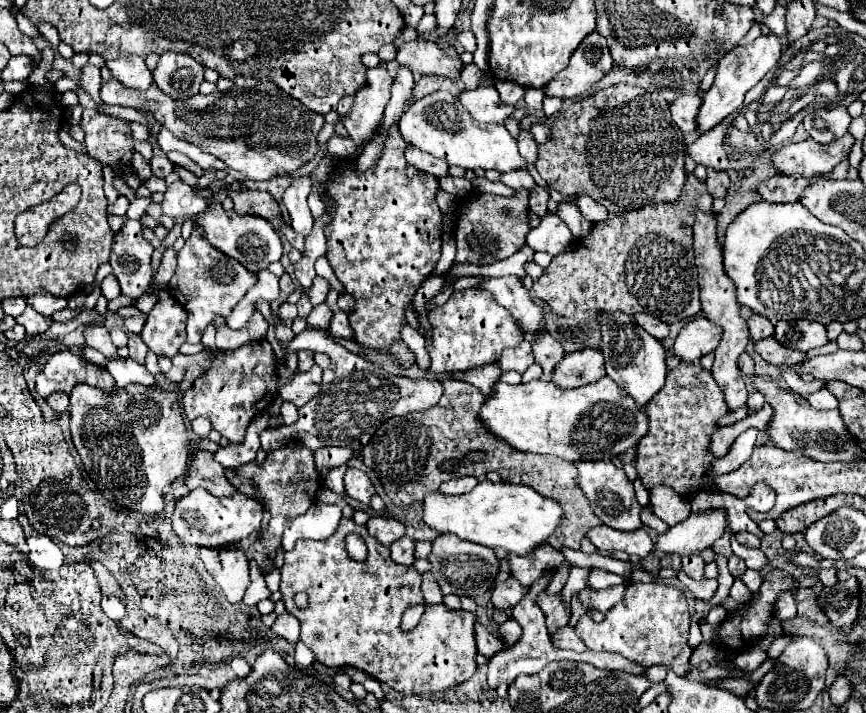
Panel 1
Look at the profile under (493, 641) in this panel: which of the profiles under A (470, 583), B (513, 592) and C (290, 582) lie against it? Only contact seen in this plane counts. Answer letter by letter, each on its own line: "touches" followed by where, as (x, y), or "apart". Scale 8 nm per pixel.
A: apart
B: apart
C: touches (475, 637)

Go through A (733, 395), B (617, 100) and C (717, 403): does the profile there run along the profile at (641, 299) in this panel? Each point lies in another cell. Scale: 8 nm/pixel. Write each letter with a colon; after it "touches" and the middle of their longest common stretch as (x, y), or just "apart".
A: touches (693, 255)
B: touches (654, 203)
C: apart

